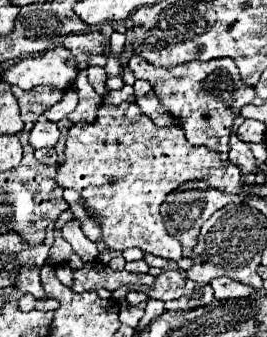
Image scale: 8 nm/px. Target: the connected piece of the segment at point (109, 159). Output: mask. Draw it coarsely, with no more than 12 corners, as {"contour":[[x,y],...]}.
{"contour":[[101,105],[67,133],[55,179],[107,249],[179,261],[159,205],[185,181],[243,193],[237,165]]}

